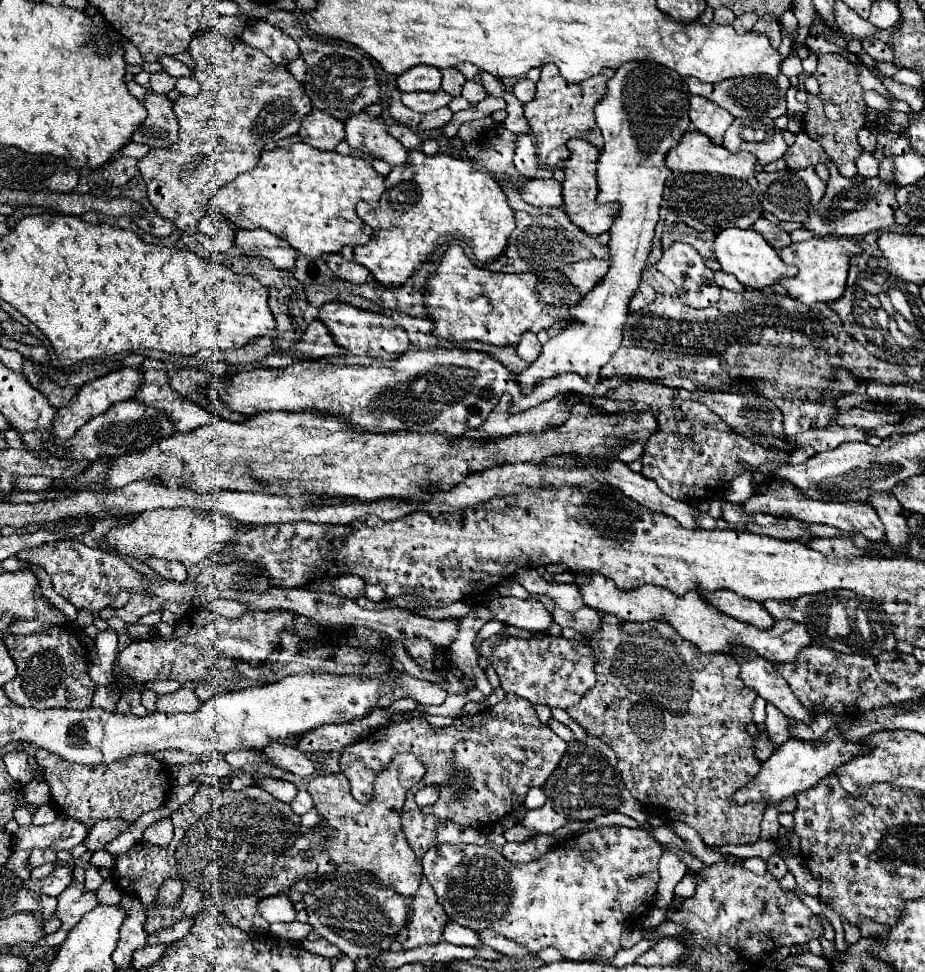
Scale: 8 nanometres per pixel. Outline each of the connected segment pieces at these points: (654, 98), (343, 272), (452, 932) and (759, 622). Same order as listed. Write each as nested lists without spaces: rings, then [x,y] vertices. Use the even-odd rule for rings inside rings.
[[[649,61],[623,63],[615,71],[615,75],[609,79],[607,95],[595,107],[595,119],[597,119],[597,125],[599,125],[603,139],[605,139],[605,147],[603,147],[599,161],[597,161],[597,183],[599,183],[597,203],[599,205],[607,205],[607,203],[619,205],[619,211],[613,217],[613,225],[609,229],[609,243],[607,243],[607,247],[609,247],[609,271],[571,309],[573,319],[567,321],[567,325],[561,329],[559,335],[551,337],[543,345],[539,359],[535,363],[531,363],[525,371],[519,373],[519,385],[523,385],[525,391],[531,391],[531,387],[541,377],[559,375],[559,373],[565,373],[565,371],[583,375],[583,379],[597,383],[601,367],[619,349],[621,337],[623,337],[623,325],[625,325],[627,311],[629,311],[629,299],[635,293],[635,289],[639,287],[641,271],[643,271],[645,259],[651,251],[651,243],[653,243],[653,237],[655,237],[655,225],[659,221],[659,205],[661,205],[661,199],[663,199],[665,179],[669,175],[669,169],[665,167],[665,155],[671,147],[675,147],[679,143],[679,139],[683,137],[683,133],[691,125],[687,83],[675,71],[671,71],[663,65],[657,65],[657,63],[649,63]]]
[[[341,253],[325,255],[325,261],[339,279],[345,279],[345,281],[351,281],[351,283],[363,283],[367,279],[367,275],[369,275],[367,267],[363,267],[363,265],[359,265],[355,261],[347,261]]]
[[[451,921],[443,929],[443,941],[453,943],[453,945],[467,945],[467,947],[481,947],[483,945],[475,931],[465,929],[465,927],[451,923]]]
[[[725,589],[711,591],[711,593],[705,593],[705,597],[721,613],[725,613],[725,615],[737,619],[737,621],[755,625],[757,629],[771,629],[773,623],[775,623],[775,619],[771,619],[771,615],[763,609],[763,605],[759,601],[739,597],[733,591],[725,591]]]

